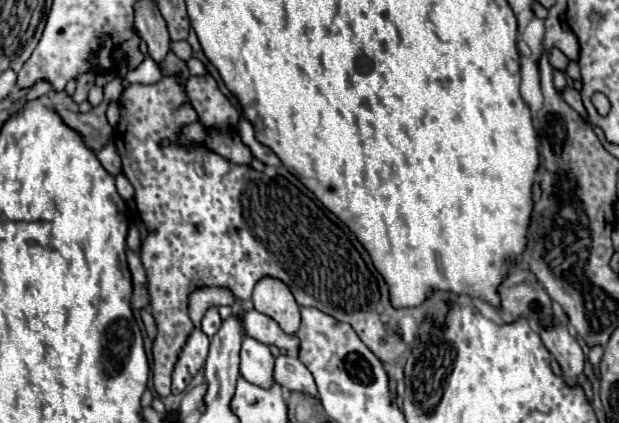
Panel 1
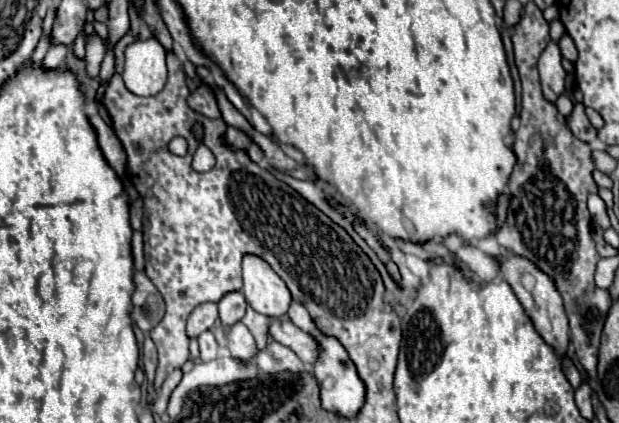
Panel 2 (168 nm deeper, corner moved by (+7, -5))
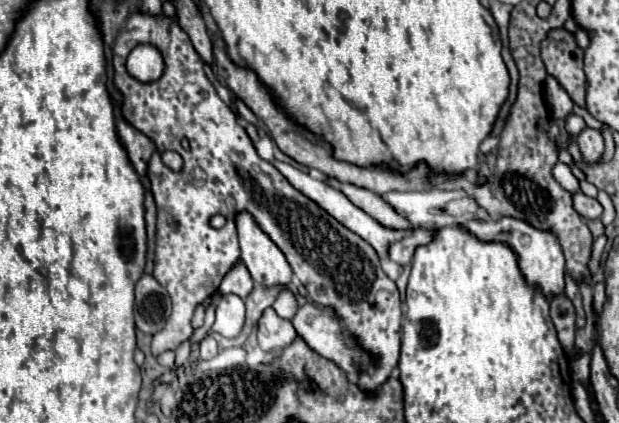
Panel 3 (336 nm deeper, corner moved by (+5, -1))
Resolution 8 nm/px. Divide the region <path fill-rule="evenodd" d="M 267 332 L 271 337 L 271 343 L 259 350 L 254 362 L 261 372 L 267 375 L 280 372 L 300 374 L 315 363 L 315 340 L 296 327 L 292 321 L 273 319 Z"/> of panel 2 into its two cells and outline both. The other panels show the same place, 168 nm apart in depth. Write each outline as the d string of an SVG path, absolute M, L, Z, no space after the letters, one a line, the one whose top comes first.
M273 319L268 325L271 340L296 352L297 357L309 368L316 361L317 346L311 335L304 333L295 323L285 319Z
M273 340L268 343L266 348L259 350L254 363L261 372L267 373L267 375L274 375L280 372L300 374L300 372L304 372L307 369L297 357L295 351Z

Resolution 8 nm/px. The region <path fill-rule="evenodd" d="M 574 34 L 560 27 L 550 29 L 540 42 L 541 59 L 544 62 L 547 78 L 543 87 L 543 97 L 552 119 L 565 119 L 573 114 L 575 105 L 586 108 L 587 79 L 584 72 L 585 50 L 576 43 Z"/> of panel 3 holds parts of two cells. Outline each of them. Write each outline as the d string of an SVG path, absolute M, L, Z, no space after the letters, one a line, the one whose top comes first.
M564 27L550 29L540 42L540 53L547 76L558 81L575 105L586 108L585 50L576 41L574 34Z
M547 76L543 87L543 97L552 119L566 120L570 114L573 114L575 104L556 79Z

